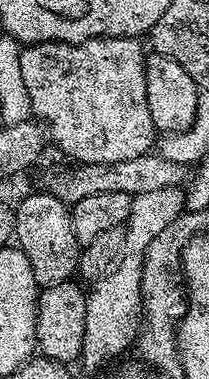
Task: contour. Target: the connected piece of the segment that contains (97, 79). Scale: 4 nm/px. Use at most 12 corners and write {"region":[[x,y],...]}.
{"region":[[137,39],[28,44],[20,75],[79,164],[147,155]]}

